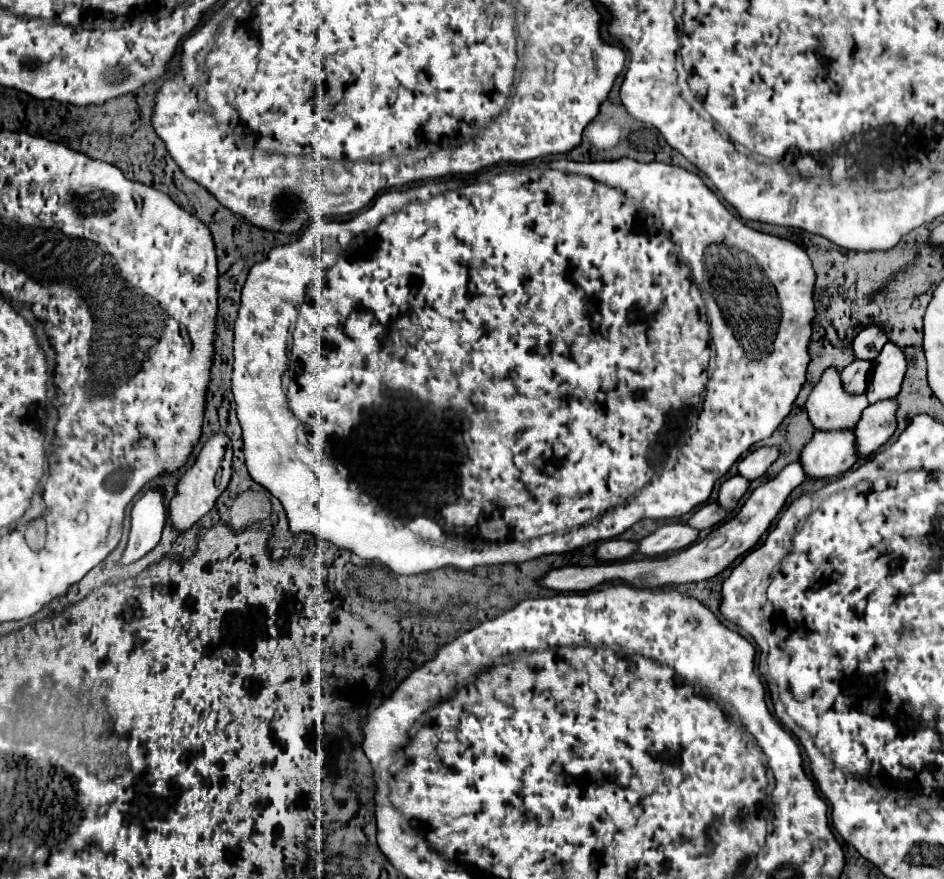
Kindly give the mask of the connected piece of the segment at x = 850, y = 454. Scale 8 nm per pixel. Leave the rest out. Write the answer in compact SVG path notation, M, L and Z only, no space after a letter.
M854 429L816 431L802 451L802 465L808 477L838 477L858 461Z

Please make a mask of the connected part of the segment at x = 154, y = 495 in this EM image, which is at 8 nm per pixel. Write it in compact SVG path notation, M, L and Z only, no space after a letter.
M154 487L146 491L132 507L132 529L128 547L122 553L120 563L132 563L142 559L150 549L154 549L160 541L162 529L166 523L166 507L164 507L164 489Z

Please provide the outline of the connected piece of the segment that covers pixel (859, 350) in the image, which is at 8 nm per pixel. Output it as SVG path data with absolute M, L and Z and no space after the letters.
M870 325L870 327L864 327L854 343L852 343L852 349L854 349L854 355L856 357L864 357L864 359L876 359L880 349L886 345L888 337L884 333L884 329L880 325Z

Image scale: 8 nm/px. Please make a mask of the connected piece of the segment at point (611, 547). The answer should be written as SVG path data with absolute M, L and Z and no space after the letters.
M612 539L604 541L596 549L596 557L602 561L624 561L630 555L638 551L638 541L624 541L624 539Z

